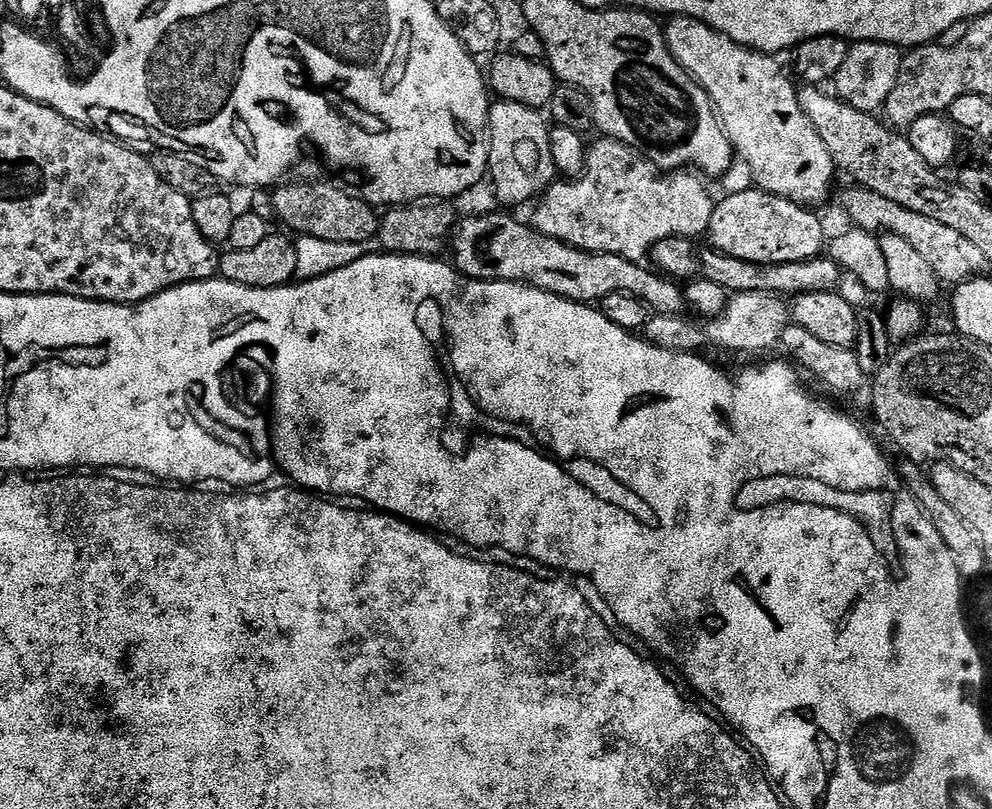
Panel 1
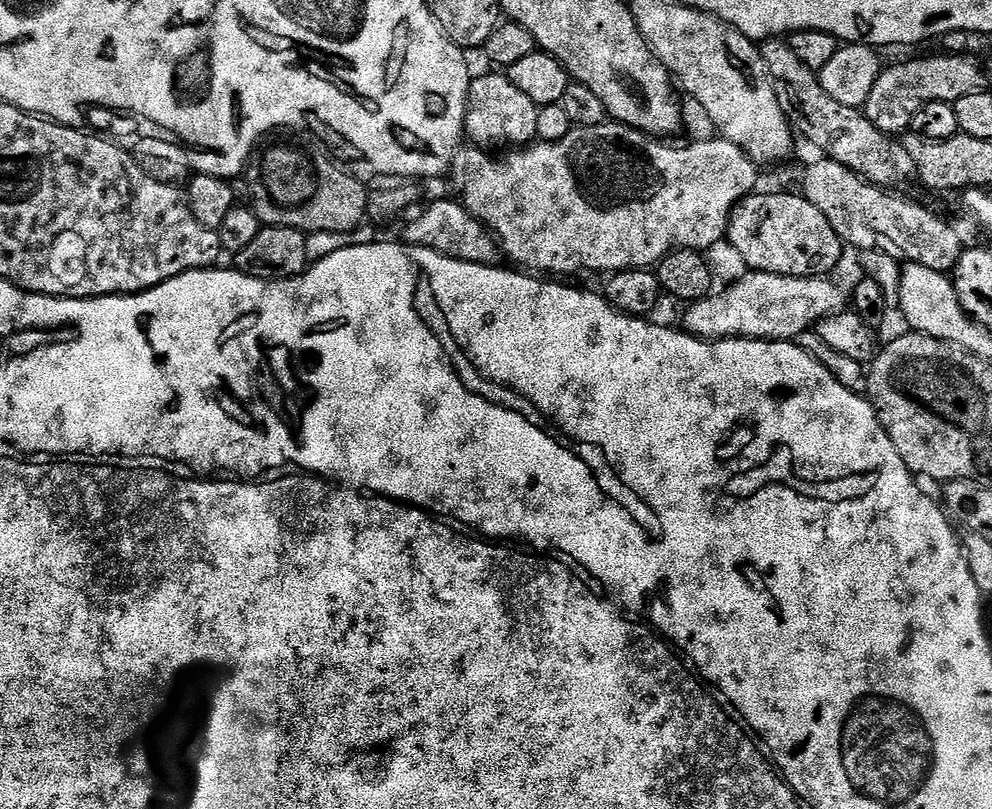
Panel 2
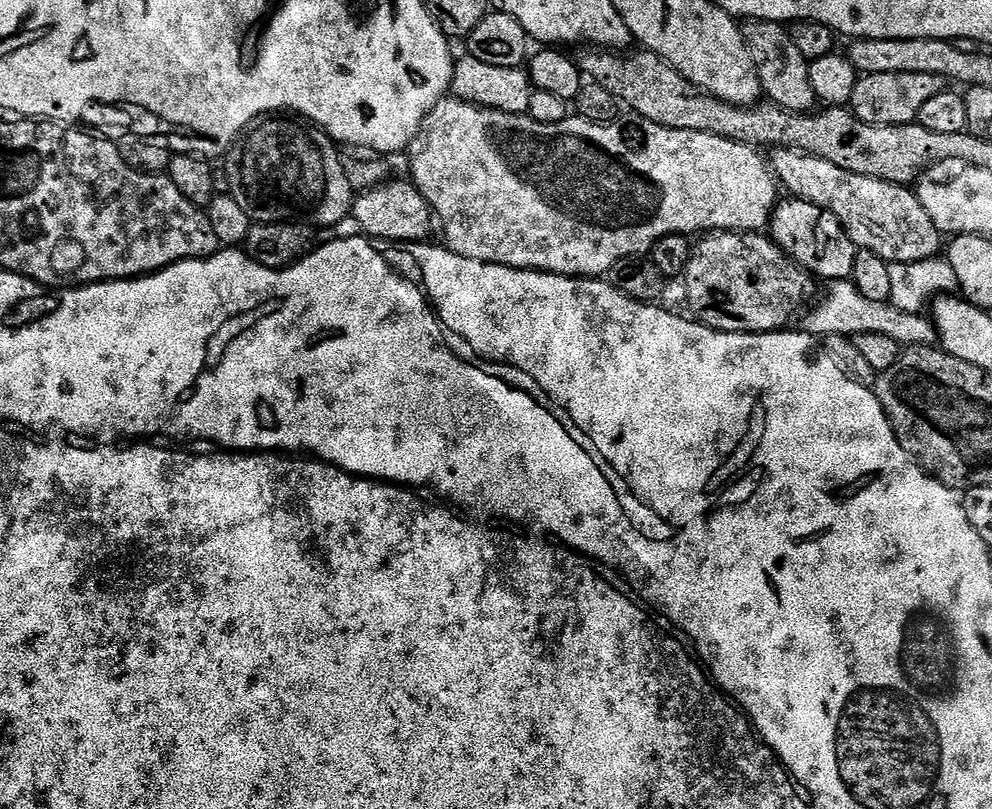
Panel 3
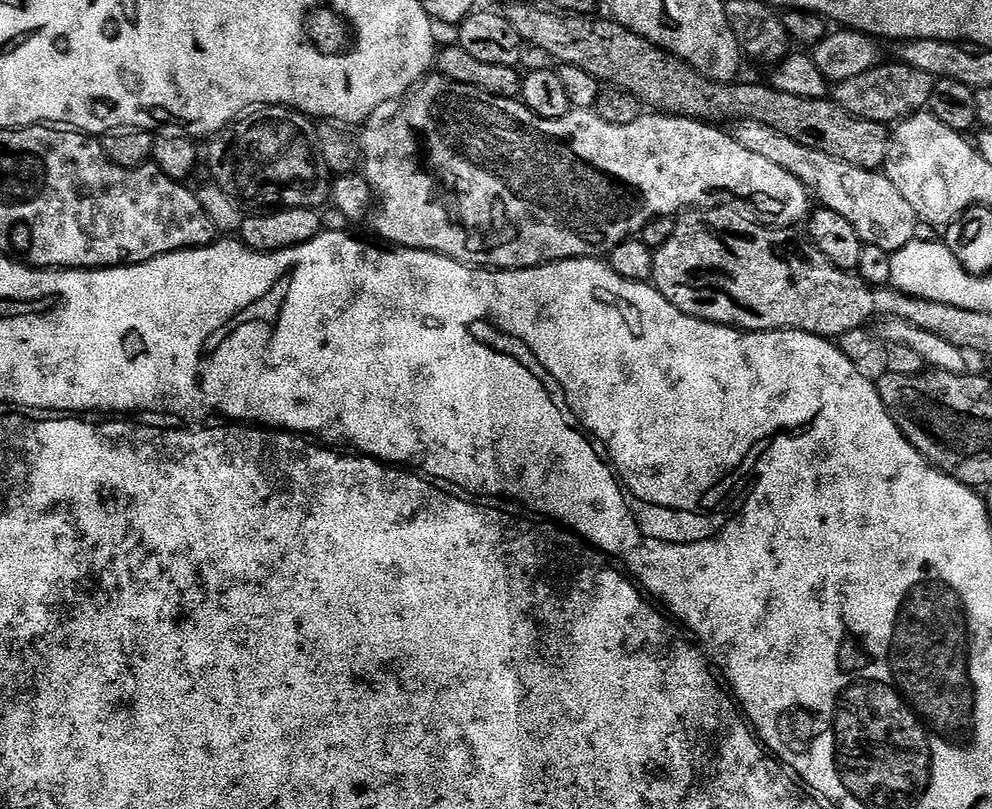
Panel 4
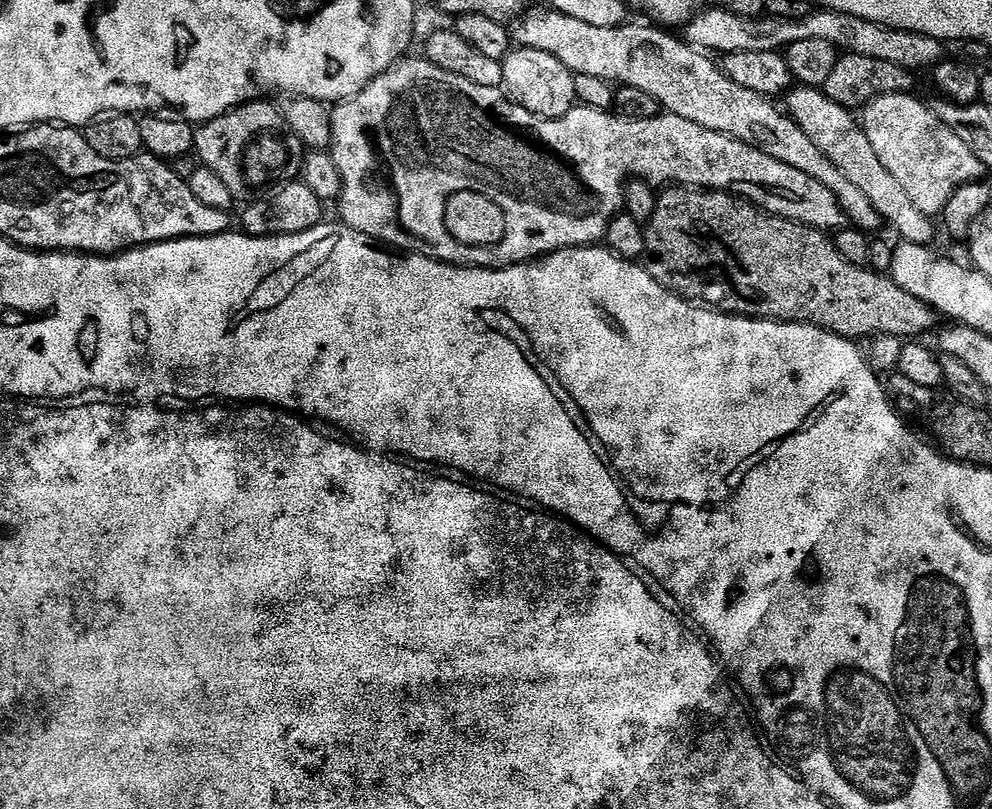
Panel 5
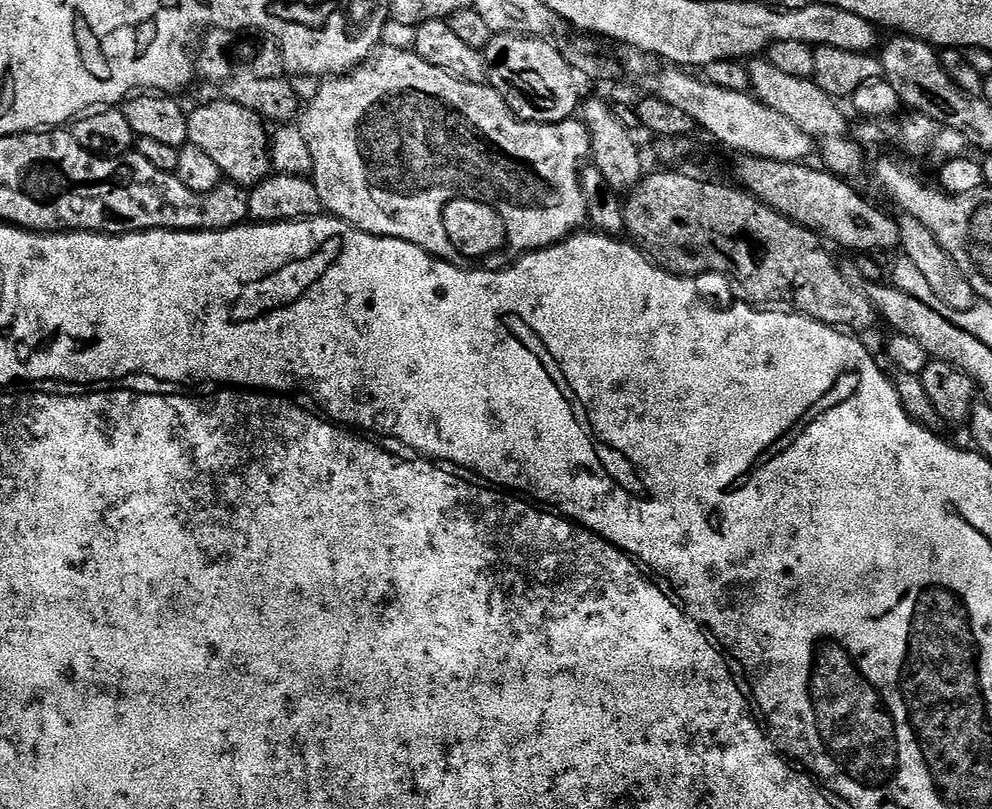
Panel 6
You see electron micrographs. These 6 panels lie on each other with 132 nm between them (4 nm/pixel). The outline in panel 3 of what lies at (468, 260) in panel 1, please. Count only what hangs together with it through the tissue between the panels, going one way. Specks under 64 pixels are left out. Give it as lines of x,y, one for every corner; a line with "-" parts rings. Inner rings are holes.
389,179
376,188
361,191
352,202
352,216
358,220
363,235
373,240
392,240
395,244
424,242
434,232
432,208
426,198
407,179

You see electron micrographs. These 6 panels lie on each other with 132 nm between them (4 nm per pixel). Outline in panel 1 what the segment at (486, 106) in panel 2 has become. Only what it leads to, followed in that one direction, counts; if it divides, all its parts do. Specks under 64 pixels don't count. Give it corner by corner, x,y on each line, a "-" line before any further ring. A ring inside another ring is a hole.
497,99
488,109
488,170
487,175
492,176
496,183
496,196
501,200
503,207
516,210
519,204
531,205
537,198
543,196
548,185
557,179
558,173
554,166
554,154
550,154
550,124
544,120
535,108
527,108
518,102

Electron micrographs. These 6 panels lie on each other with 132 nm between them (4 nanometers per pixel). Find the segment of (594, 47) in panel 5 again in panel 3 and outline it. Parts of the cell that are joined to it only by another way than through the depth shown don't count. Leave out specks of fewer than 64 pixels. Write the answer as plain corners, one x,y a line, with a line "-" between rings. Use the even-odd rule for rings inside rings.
777,148
771,153
770,167
785,193
795,199
805,200
818,206
825,214
838,218
844,232
856,243
857,249
872,251
882,257
888,264
905,264
906,262
922,262
931,260
937,255
942,241
942,233
930,222
930,214
922,210
922,202
911,187
903,184
891,184
878,178
866,178
862,174
850,174
850,170
842,170
834,166
834,162
826,162
817,156
809,156
807,152
798,152
795,148

